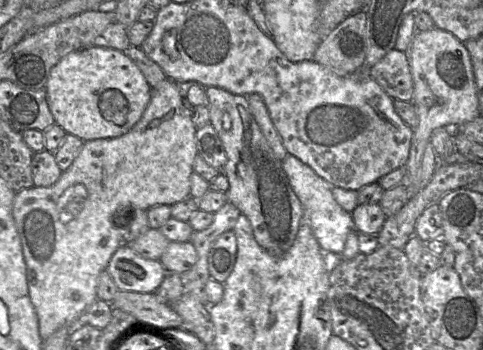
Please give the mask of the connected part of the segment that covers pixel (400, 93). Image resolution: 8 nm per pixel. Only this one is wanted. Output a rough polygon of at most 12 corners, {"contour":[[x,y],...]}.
{"contour":[[395,48],[368,68],[392,99],[412,102],[407,52]]}

